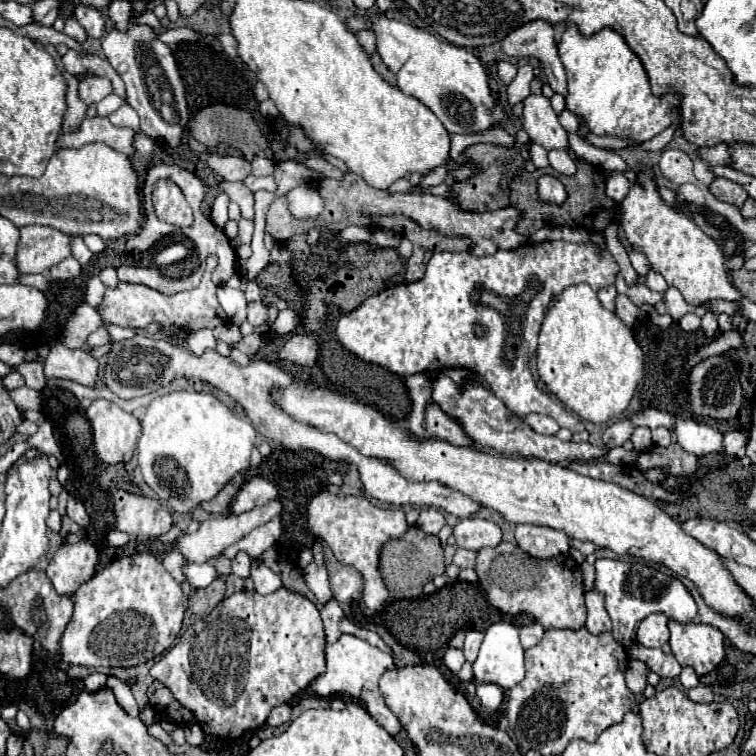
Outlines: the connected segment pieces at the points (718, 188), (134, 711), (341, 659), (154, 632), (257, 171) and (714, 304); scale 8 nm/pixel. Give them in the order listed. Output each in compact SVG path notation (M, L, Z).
M715 177L713 183L709 185L709 191L719 201L725 201L725 203L731 203L731 205L737 205L737 207L741 207L747 199L747 191L741 185L733 183L729 179L723 179L723 177Z
M109 677L109 679L107 679L107 687L113 689L113 693L115 693L115 697L117 697L117 703L119 703L131 717L137 717L137 715L139 715L137 701L135 701L131 689L129 689L123 681L119 681L117 677Z
M341 635L339 641L335 643L329 643L327 649L327 671L317 677L313 683L311 683L311 689L321 695L321 697L333 697L333 695L349 695L349 697L355 697L359 701L365 703L365 709L367 713L381 725L387 729L389 735L397 735L401 731L401 723L399 719L387 709L385 701L383 701L383 695L379 691L379 679L385 671L393 669L395 663L393 663L393 657L389 653L383 653L379 651L377 647L369 645L367 641L355 637L355 635Z
M135 553L113 561L93 579L83 583L73 595L73 599L75 599L75 613L61 639L63 661L95 669L137 667L149 659L159 657L175 643L185 613L183 591L179 583L175 583L175 579L167 573L163 563L153 553Z
M253 157L251 161L251 167L253 167L253 175L261 177L261 175L273 175L275 171L275 163L271 159L265 159L265 157Z
M717 299L717 301L707 301L707 303L703 303L703 307L711 309L715 315L719 315L719 313L733 315L733 313L739 309L739 305L737 305L737 303L731 303L731 301L721 301L721 299Z

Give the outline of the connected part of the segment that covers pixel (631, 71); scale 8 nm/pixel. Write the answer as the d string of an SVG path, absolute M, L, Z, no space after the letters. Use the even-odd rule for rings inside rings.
M569 25L559 41L559 57L567 73L565 107L581 117L593 135L611 135L641 143L665 131L679 117L679 97L655 97L651 93L649 77L639 57L617 31L601 29L591 37L583 37L575 25Z

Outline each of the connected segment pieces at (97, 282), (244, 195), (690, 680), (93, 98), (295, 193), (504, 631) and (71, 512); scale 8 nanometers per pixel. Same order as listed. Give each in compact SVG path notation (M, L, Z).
M91 275L87 279L87 287L85 287L85 301L91 305L91 307L99 307L101 301L103 301L103 293L105 293L105 285L101 283L101 279L97 275Z
M219 181L219 187L227 191L227 195L237 201L241 209L241 217L253 221L253 193L243 183L233 183L233 187L227 181Z
M683 667L681 675L679 675L679 681L683 683L685 689L691 689L691 687L699 685L699 677L697 677L697 673L691 667Z
M83 77L79 81L79 97L81 101L89 103L99 103L111 93L111 81L103 77Z
M299 185L287 193L289 211L297 219L315 219L323 211L323 199L311 185Z
M493 623L485 631L485 639L477 661L473 663L475 681L495 683L511 689L525 677L523 647L519 643L517 627L511 623Z
M69 497L69 501L67 501L67 515L69 515L75 523L79 523L81 527L87 527L87 525L89 525L89 517L87 517L87 513L85 513L85 507L83 507L83 503L81 503L79 499L75 499L75 497Z

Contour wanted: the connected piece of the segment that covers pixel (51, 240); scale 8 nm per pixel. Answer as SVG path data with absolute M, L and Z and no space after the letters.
M25 225L19 231L17 269L21 273L43 273L71 255L67 233L41 225Z

